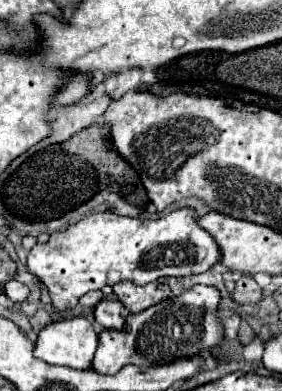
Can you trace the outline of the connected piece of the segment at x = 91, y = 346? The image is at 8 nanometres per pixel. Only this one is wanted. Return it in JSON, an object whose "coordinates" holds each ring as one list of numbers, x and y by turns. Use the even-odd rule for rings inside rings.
{"coordinates":[[84,317,46,325,36,341,34,355,50,365,92,369,98,347,98,331]]}

